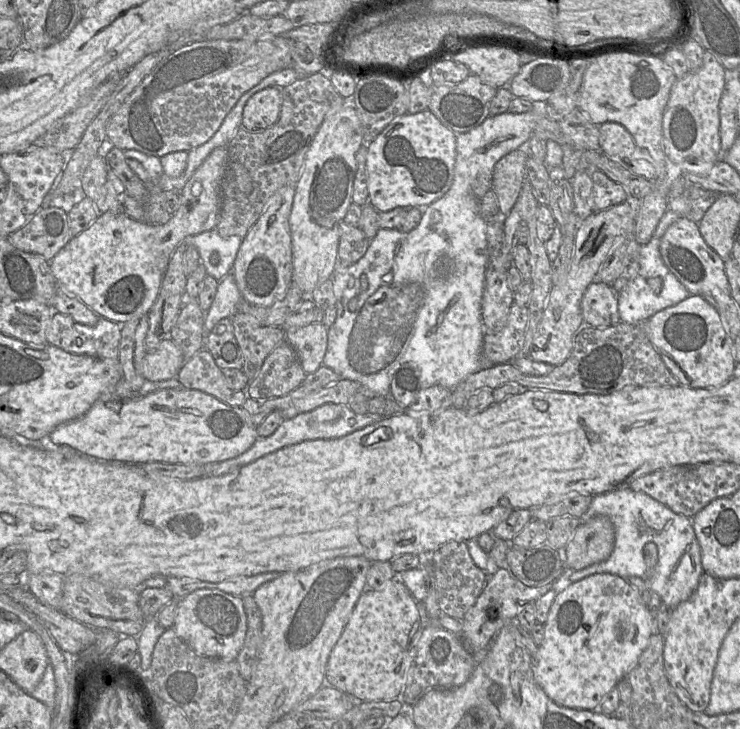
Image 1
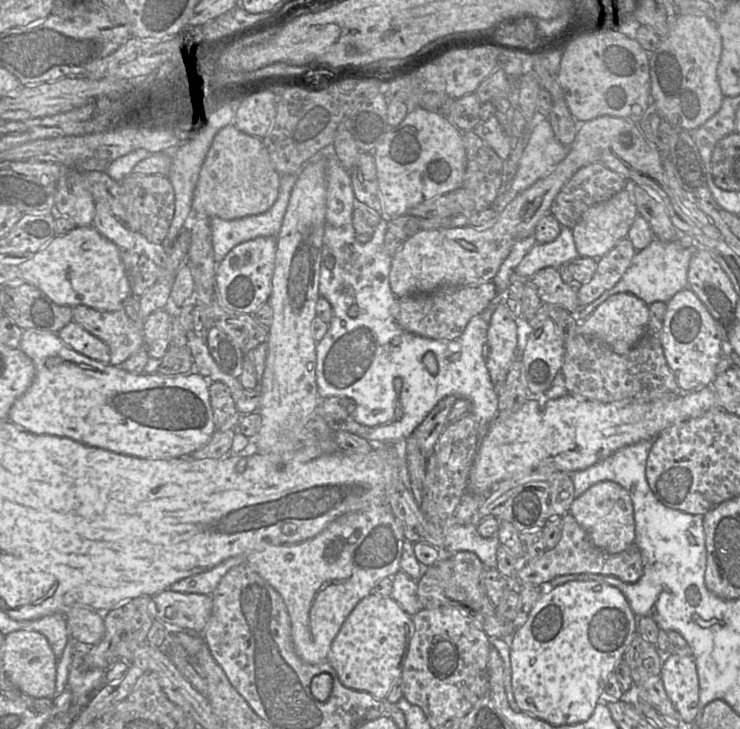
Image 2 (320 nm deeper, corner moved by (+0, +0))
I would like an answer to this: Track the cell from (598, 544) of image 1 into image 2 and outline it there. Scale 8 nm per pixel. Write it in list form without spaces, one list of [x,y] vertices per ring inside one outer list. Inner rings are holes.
[[[603,481],[591,486],[573,501],[570,514],[588,533],[593,544],[610,554],[618,554],[633,547],[635,520],[633,502],[629,492],[612,481]]]

